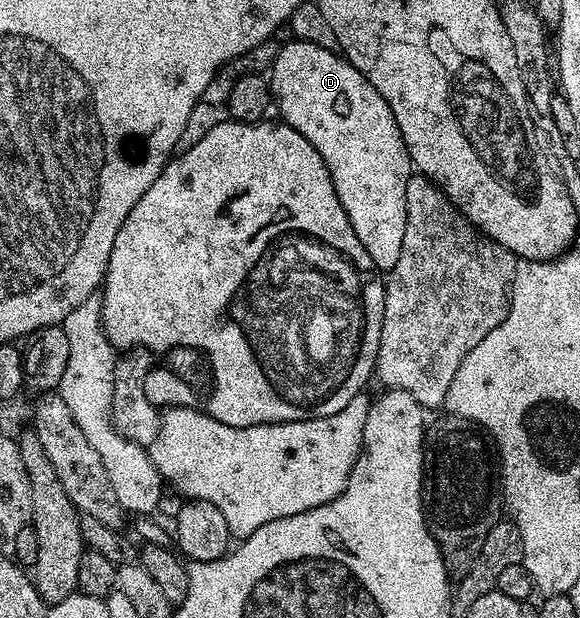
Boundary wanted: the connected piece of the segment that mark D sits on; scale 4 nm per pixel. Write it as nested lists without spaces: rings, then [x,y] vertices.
[[[287,39],[276,54],[275,62],[268,71],[273,103],[276,105],[281,119],[292,130],[296,130],[324,158],[324,166],[328,166],[328,174],[334,183],[336,194],[340,198],[340,206],[348,214],[348,222],[352,222],[352,230],[356,230],[356,238],[368,250],[368,258],[372,258],[374,267],[379,273],[389,274],[400,258],[400,250],[404,246],[405,191],[412,175],[410,155],[404,146],[404,138],[400,134],[400,126],[396,126],[396,118],[392,118],[392,110],[384,98],[346,61],[345,56],[337,51],[329,52],[312,42]]]

